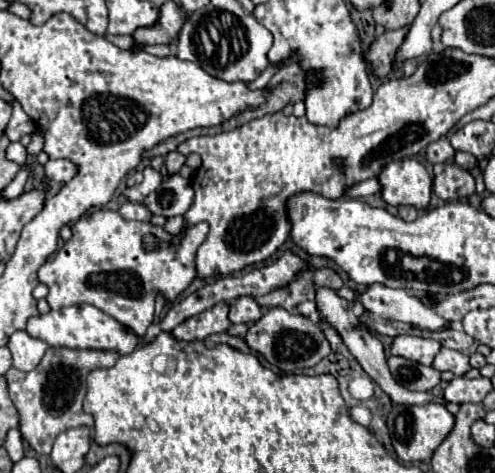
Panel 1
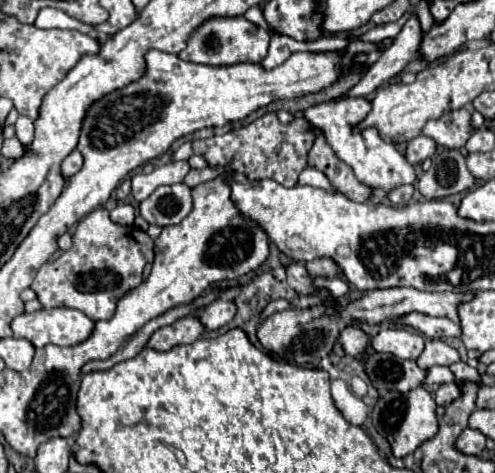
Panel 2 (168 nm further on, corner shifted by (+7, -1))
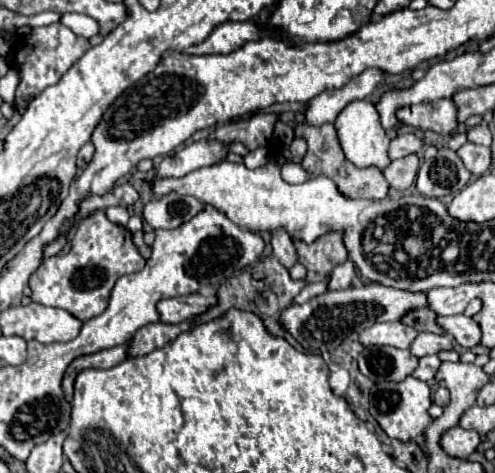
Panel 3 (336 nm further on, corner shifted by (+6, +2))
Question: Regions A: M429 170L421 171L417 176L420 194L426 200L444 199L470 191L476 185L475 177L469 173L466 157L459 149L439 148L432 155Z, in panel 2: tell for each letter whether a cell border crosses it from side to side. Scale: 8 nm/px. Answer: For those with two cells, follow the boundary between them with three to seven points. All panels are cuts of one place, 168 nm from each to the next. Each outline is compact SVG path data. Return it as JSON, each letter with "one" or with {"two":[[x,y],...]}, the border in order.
{"A":"one"}

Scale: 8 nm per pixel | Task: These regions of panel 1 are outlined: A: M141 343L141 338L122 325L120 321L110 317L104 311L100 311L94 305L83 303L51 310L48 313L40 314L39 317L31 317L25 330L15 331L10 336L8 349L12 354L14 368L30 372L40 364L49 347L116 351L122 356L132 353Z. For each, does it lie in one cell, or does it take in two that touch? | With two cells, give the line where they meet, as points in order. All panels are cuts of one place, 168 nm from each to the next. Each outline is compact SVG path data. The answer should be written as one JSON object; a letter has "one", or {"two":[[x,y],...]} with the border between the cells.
{"A":{"two":[[25,329],[33,336],[41,338],[49,346]]}}

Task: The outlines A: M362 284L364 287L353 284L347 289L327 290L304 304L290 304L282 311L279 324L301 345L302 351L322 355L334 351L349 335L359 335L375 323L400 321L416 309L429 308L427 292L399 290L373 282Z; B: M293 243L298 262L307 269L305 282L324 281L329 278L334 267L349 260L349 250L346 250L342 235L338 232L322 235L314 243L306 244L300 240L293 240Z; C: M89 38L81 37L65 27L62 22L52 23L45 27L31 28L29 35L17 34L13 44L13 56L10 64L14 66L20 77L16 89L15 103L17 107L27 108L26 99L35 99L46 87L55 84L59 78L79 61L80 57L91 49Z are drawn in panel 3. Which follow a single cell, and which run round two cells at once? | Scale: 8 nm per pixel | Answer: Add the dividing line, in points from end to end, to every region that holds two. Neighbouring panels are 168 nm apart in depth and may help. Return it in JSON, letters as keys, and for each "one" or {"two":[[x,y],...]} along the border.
{"A":"one","B":"one","C":"one"}

